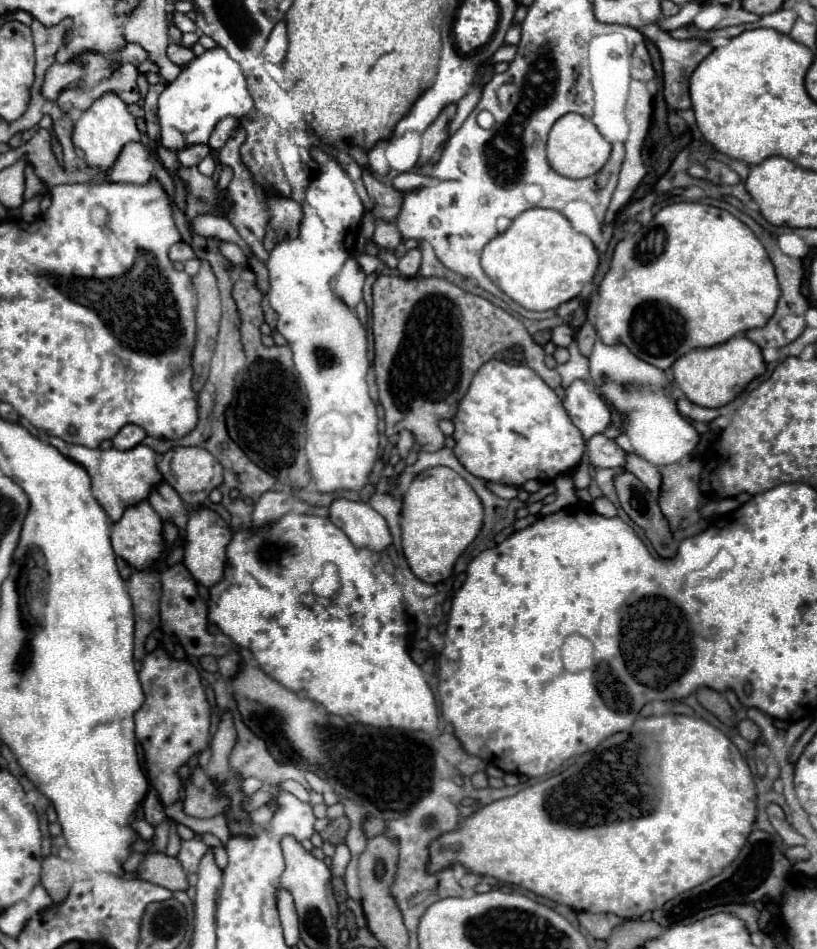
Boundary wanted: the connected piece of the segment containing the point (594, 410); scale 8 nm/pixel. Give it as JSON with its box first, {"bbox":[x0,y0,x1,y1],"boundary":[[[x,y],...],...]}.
{"bbox":[562,380,610,440],"boundary":[[[576,380],[566,388],[562,404],[586,440],[590,440],[594,434],[604,432],[610,424],[610,408],[602,396],[584,380]]]}

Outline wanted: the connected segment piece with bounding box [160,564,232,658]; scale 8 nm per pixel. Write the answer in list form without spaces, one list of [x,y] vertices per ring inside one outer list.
[[[174,564],[162,572],[162,600],[160,600],[160,616],[162,616],[162,630],[172,632],[178,636],[180,644],[184,646],[188,656],[216,656],[222,658],[230,652],[232,640],[222,632],[210,632],[208,628],[208,606],[198,594],[198,586],[184,564]]]

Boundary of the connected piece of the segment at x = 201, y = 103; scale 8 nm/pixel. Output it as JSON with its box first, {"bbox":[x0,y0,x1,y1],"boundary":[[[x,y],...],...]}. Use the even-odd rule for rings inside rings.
{"bbox":[158,46,254,150],"boundary":[[[220,46],[206,50],[202,56],[184,64],[182,74],[160,94],[158,118],[162,126],[162,144],[170,150],[180,150],[192,144],[206,144],[220,118],[242,118],[252,110],[252,106],[254,102],[240,64],[234,62]]]}

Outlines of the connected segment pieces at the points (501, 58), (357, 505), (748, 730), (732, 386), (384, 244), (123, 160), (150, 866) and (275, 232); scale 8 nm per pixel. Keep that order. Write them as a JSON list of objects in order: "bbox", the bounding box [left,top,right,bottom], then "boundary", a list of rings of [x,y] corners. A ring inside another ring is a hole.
[{"bbox":[492,46,516,64],"boundary":[[[500,46],[500,50],[492,56],[492,64],[498,64],[498,62],[512,62],[512,58],[514,58],[514,54],[516,54],[516,46]]]},{"bbox":[330,498,392,552],"boundary":[[[338,498],[330,506],[330,520],[344,530],[350,542],[358,548],[382,552],[392,544],[386,520],[370,504]]]},{"bbox":[738,718,760,742],"boundary":[[[748,718],[738,722],[738,732],[740,732],[742,738],[746,738],[750,742],[756,742],[760,738],[760,728],[752,720],[748,720]]]},{"bbox":[672,336,766,408],"boundary":[[[734,336],[720,346],[710,346],[708,350],[692,350],[672,364],[674,382],[686,394],[686,398],[706,408],[718,408],[732,402],[742,394],[746,384],[752,378],[764,374],[764,370],[766,366],[760,348],[746,336]]]},{"bbox":[372,222,402,250],"boundary":[[[378,222],[376,230],[374,230],[374,236],[372,236],[372,242],[380,248],[386,248],[386,250],[394,250],[398,244],[402,244],[402,236],[398,232],[398,228],[394,226],[394,222]]]},{"bbox":[106,142,158,184],"boundary":[[[142,142],[126,144],[120,152],[116,164],[106,174],[110,182],[130,182],[130,184],[146,184],[154,178],[158,168],[158,158],[152,150]]]},{"bbox":[138,852,188,892],"boundary":[[[162,852],[148,854],[146,860],[138,868],[138,876],[152,884],[164,886],[172,892],[188,888],[188,878],[186,878],[186,872],[184,872],[180,860],[172,858],[168,854],[162,854]]]},{"bbox":[266,196,302,250],"boundary":[[[268,196],[266,204],[274,212],[274,218],[268,224],[270,232],[266,232],[266,250],[272,250],[276,242],[282,242],[284,238],[296,238],[296,230],[300,228],[302,218],[302,206],[294,200],[284,200],[278,196]]]}]

